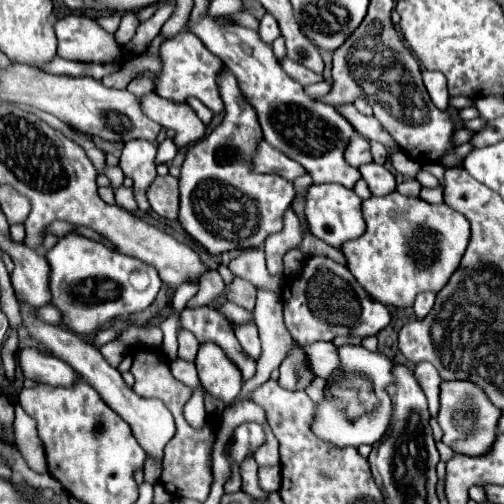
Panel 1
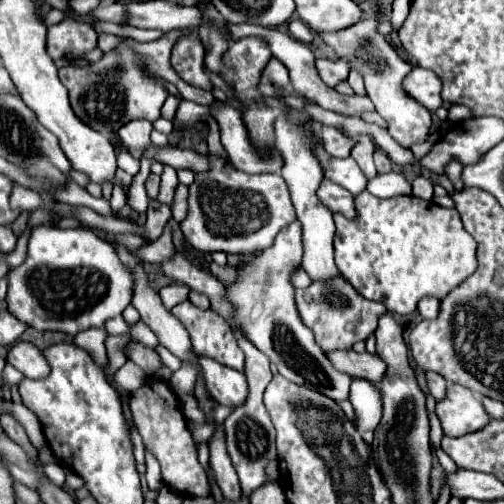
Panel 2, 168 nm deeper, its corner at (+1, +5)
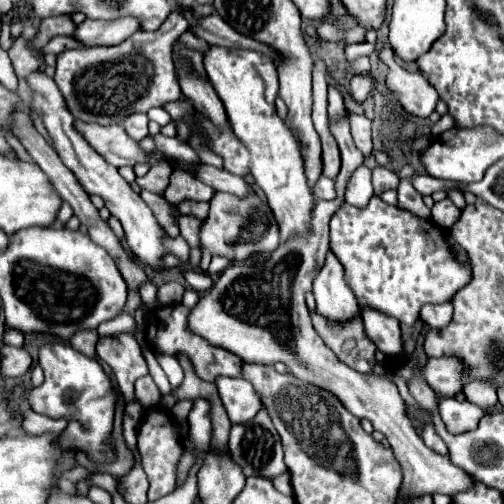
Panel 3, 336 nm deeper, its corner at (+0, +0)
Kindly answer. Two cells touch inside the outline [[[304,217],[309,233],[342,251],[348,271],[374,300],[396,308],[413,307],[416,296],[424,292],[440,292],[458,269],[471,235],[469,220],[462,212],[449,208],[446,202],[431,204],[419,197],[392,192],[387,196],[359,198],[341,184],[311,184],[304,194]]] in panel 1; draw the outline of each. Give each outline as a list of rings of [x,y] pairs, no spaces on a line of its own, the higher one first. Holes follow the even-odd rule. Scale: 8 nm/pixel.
[[[311,184],[304,194],[304,217],[309,226],[309,233],[323,240],[326,244],[340,249],[348,240],[355,240],[366,232],[366,224],[362,215],[363,198],[359,198],[353,190],[341,184]]]
[[[392,192],[387,196],[363,199],[362,215],[366,232],[355,240],[348,240],[340,249],[347,260],[348,271],[374,300],[396,308],[413,307],[416,296],[424,292],[440,292],[450,276],[458,269],[471,235],[469,220],[462,212],[449,208],[446,202],[431,204],[419,197]]]

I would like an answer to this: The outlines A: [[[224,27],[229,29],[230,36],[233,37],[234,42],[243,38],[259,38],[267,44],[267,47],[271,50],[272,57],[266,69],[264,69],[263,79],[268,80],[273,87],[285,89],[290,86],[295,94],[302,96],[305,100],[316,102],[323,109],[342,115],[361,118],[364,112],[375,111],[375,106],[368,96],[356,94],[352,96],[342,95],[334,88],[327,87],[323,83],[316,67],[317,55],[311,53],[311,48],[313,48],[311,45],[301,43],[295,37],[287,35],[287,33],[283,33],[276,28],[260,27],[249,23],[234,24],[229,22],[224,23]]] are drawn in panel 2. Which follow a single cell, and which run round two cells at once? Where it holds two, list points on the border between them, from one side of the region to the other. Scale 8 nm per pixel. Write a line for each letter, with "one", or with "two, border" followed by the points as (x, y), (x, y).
A: two, border (272, 57), (277, 59), (287, 69), (290, 85)

